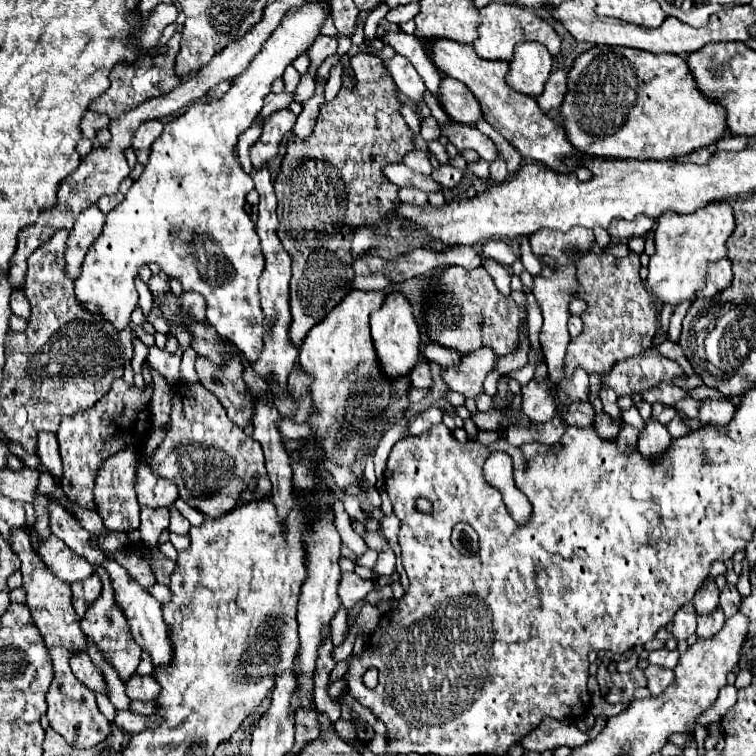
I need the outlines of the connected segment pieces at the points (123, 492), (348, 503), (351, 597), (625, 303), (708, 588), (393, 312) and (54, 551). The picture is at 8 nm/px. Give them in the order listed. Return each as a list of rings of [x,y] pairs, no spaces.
[[[133,449],[119,451],[111,459],[103,463],[103,469],[97,475],[95,483],[95,505],[97,513],[103,517],[103,523],[109,531],[123,531],[131,533],[139,529],[139,503],[135,499],[135,471],[139,465],[139,455]]]
[[[348,495],[344,498],[343,503],[351,519],[355,519],[360,523],[365,523],[367,518],[366,514],[360,509],[359,500],[356,497]]]
[[[343,573],[339,579],[339,597],[343,601],[343,607],[351,611],[355,603],[359,603],[369,591],[373,591],[373,581],[361,579],[357,573]]]
[[[585,253],[585,255],[579,255],[579,259],[575,259],[575,267],[577,267],[577,279],[579,279],[579,291],[575,295],[587,303],[587,309],[581,315],[583,333],[579,337],[571,339],[567,355],[565,355],[567,379],[571,379],[571,375],[577,367],[583,367],[585,371],[591,371],[591,373],[605,375],[607,371],[611,371],[611,367],[615,363],[629,359],[629,357],[635,357],[641,351],[649,349],[657,331],[659,331],[659,313],[657,313],[655,299],[653,299],[651,291],[647,291],[645,283],[639,277],[641,263],[639,263],[637,253],[629,253],[627,257]]]
[[[711,577],[705,579],[703,587],[693,597],[693,605],[695,605],[699,615],[709,615],[709,613],[713,613],[717,609],[717,605],[719,605],[719,589],[715,585],[715,579],[711,579]]]
[[[389,293],[383,307],[371,313],[371,339],[375,347],[375,359],[379,359],[379,369],[387,373],[387,379],[395,381],[409,371],[419,361],[419,327],[415,323],[413,307],[401,293]]]
[[[33,535],[31,539],[35,553],[43,559],[47,569],[59,579],[73,583],[93,575],[93,565],[87,559],[79,557],[75,551],[71,551],[61,539],[55,539],[55,535],[47,539],[35,539]]]

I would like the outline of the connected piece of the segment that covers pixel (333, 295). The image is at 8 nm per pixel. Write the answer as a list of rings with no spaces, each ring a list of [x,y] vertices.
[[[357,53],[351,57],[351,67],[357,77],[357,87],[342,87],[333,101],[321,105],[315,129],[307,139],[291,137],[287,141],[281,171],[275,179],[279,239],[283,239],[283,247],[287,247],[287,253],[293,261],[293,277],[289,285],[289,339],[297,349],[299,343],[303,343],[307,337],[307,331],[351,291],[351,265],[355,259],[349,255],[349,245],[353,229],[389,215],[399,205],[399,187],[387,181],[383,167],[389,163],[401,163],[403,157],[415,149],[413,133],[399,113],[401,103],[395,95],[395,83],[389,71],[383,67],[383,61],[371,53]]]

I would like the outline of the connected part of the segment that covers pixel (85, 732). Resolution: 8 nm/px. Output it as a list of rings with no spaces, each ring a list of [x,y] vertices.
[[[51,647],[49,653],[53,659],[53,667],[55,667],[55,679],[47,691],[47,719],[49,719],[51,729],[55,729],[59,735],[63,735],[69,745],[83,747],[83,749],[99,745],[111,733],[111,723],[97,709],[95,695],[87,687],[83,687],[77,681],[77,677],[71,673],[67,649]]]

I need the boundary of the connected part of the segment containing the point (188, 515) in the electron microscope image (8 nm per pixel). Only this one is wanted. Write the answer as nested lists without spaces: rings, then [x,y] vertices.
[[[177,499],[177,501],[175,501],[175,507],[177,507],[179,513],[181,513],[191,525],[195,525],[195,527],[199,527],[199,523],[203,523],[203,519],[205,519],[205,515],[203,515],[201,511],[195,511],[195,509],[189,507],[183,499]]]

